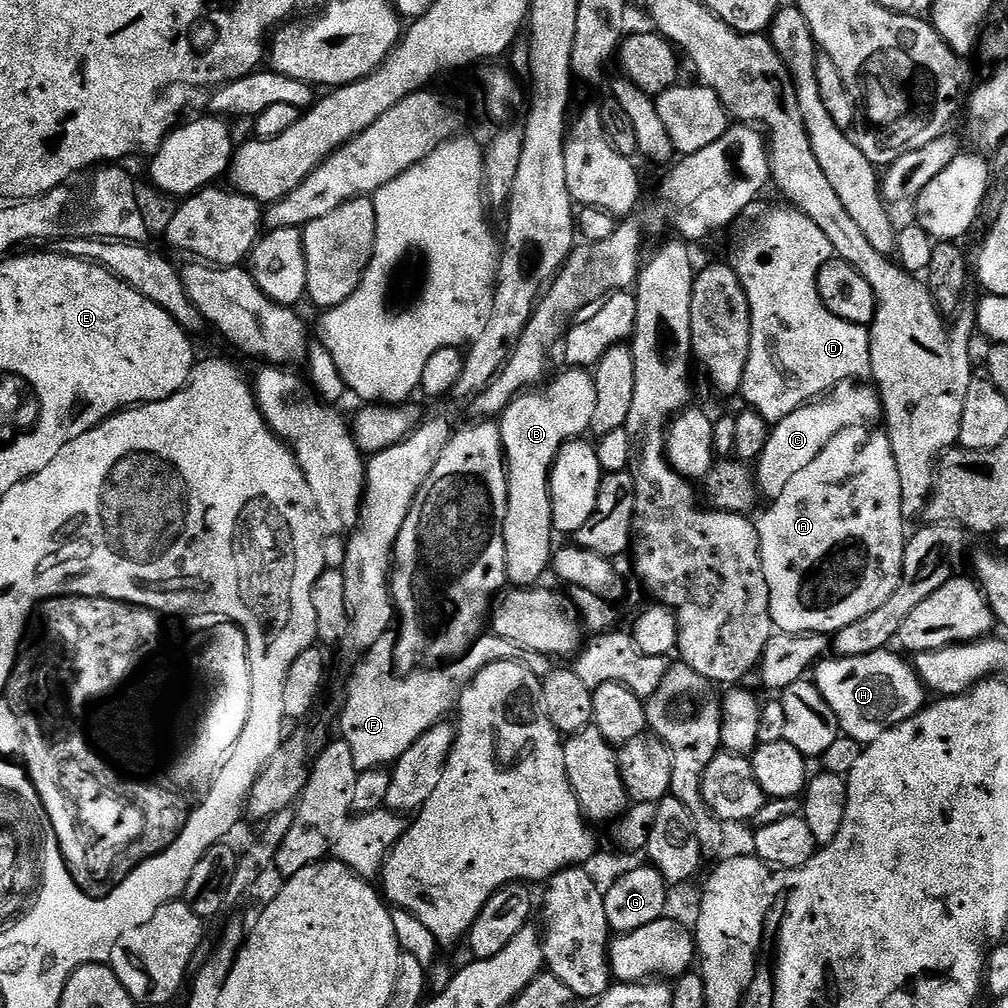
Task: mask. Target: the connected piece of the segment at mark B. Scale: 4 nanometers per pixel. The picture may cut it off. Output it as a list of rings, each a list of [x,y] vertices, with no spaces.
[[[588,370],[564,371],[568,372],[562,373],[557,380],[549,379],[517,395],[498,420],[508,470],[508,505],[504,519],[506,570],[508,584],[516,588],[535,585],[539,581],[536,579],[549,571],[554,551],[550,510],[552,463],[566,441],[581,439],[594,422],[598,394],[593,373]]]

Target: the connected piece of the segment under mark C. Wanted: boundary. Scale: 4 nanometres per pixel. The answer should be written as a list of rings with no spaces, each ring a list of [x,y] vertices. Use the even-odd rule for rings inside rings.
[[[862,382],[840,384],[831,392],[803,404],[794,410],[794,414],[786,414],[786,418],[771,425],[765,448],[754,461],[756,486],[759,495],[763,499],[765,496],[765,501],[776,500],[778,494],[782,494],[786,482],[790,482],[794,474],[799,474],[803,468],[810,466],[810,462],[814,462],[814,458],[818,458],[818,454],[822,454],[830,438],[847,428],[875,425],[881,419],[879,395],[875,387],[865,386]]]

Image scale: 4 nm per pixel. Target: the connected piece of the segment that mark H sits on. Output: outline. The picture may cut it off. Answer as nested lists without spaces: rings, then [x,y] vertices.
[[[887,648],[873,654],[858,655],[856,658],[828,656],[821,659],[812,672],[813,683],[834,710],[843,735],[854,738],[862,746],[876,741],[886,730],[908,721],[926,706],[928,700],[927,689],[915,672],[915,667],[909,661],[907,663],[903,655],[900,657],[892,651]]]

